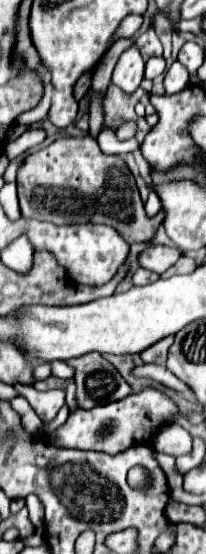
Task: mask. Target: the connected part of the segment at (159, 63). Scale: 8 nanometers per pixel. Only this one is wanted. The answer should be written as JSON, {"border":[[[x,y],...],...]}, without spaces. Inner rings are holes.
{"border":[[[149,58],[145,64],[145,78],[153,80],[155,76],[159,76],[165,70],[165,60],[163,58]]]}

